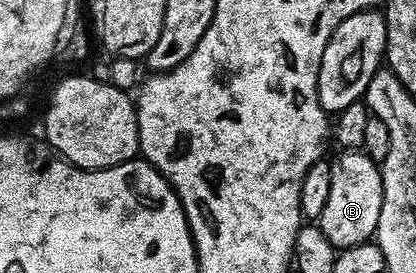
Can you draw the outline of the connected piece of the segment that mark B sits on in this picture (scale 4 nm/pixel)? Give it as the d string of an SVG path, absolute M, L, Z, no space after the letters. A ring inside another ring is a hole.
M342 150L337 154L339 156L333 157L330 166L332 186L328 203L316 223L324 230L324 234L328 234L328 242L332 242L336 250L341 250L367 243L375 235L384 190L379 161L373 160L362 150Z

